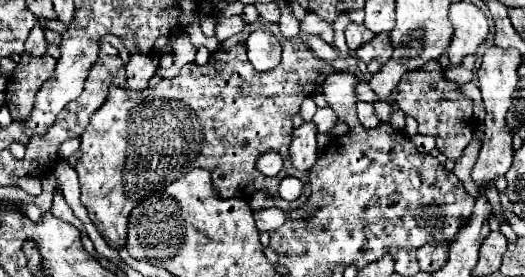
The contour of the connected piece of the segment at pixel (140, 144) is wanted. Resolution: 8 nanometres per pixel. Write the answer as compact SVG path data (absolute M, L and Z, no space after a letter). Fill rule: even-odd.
M258 19L254 21L254 25L248 25L238 35L232 35L230 39L222 41L220 47L210 55L210 61L202 67L196 63L184 65L174 79L154 75L146 91L152 95L150 99L142 99L140 95L132 97L132 91L128 91L126 87L112 85L108 99L92 115L88 127L84 129L84 135L80 137L80 149L76 153L76 167L74 167L80 177L80 201L88 209L88 217L92 219L96 229L106 237L112 249L124 247L128 215L136 207L136 203L140 203L140 199L146 199L150 193L170 185L172 181L176 181L194 167L202 167L212 173L214 187L224 199L226 197L250 199L260 189L270 191L276 201L276 207L280 209L296 209L300 203L308 199L310 195L308 173L296 171L288 157L288 147L292 139L292 117L300 111L300 103L308 95L314 95L316 87L322 85L324 79L336 71L328 61L314 57L310 47L302 41L302 37L286 39L280 35L278 25L268 23L268 29L280 39L282 61L272 71L258 73L246 57L246 39L252 33L252 27L258 29L262 25L264 21ZM268 149L278 151L284 159L284 171L280 171L280 175L274 179L262 175L256 169L258 155L262 155L262 151ZM284 177L296 177L304 183L302 195L290 205L278 197L278 185Z

